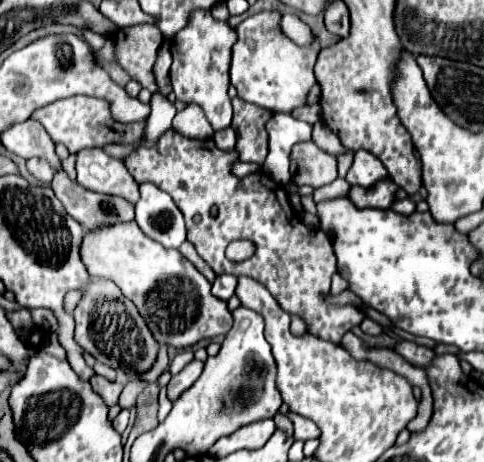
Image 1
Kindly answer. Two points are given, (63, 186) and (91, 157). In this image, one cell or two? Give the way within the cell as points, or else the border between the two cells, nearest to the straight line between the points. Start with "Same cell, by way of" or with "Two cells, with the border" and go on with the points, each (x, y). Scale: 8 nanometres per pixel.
Two cells, with the border (76, 181), (80, 186), (88, 190), (121, 196), (126, 200), (132, 201), (132, 204), (135, 205)

